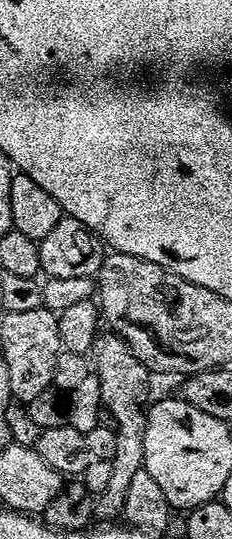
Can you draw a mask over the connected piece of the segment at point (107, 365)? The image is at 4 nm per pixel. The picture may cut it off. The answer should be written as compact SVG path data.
M104 330L97 335L95 344L90 353L94 361L94 375L102 386L102 407L113 415L118 447L114 458L111 460L111 470L106 488L93 499L92 515L97 521L112 522L115 516L119 517L124 511L126 502L126 490L134 474L138 474L144 467L144 455L146 454L146 418L149 407L148 379L150 373L147 366L138 362L126 346L122 337L117 336L111 330Z

